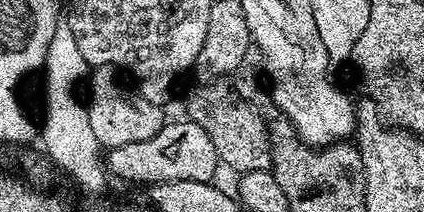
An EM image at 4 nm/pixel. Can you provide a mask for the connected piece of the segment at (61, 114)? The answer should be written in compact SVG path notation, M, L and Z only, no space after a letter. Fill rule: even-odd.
M66 22L56 26L56 33L48 47L47 68L48 113L44 116L44 124L48 127L48 156L72 175L73 182L82 191L96 196L104 188L106 160L100 143L94 138L94 130L90 130L87 107L76 97L76 83L83 76L85 79L90 66L82 58L82 50L78 50L78 42L74 42L74 34Z

